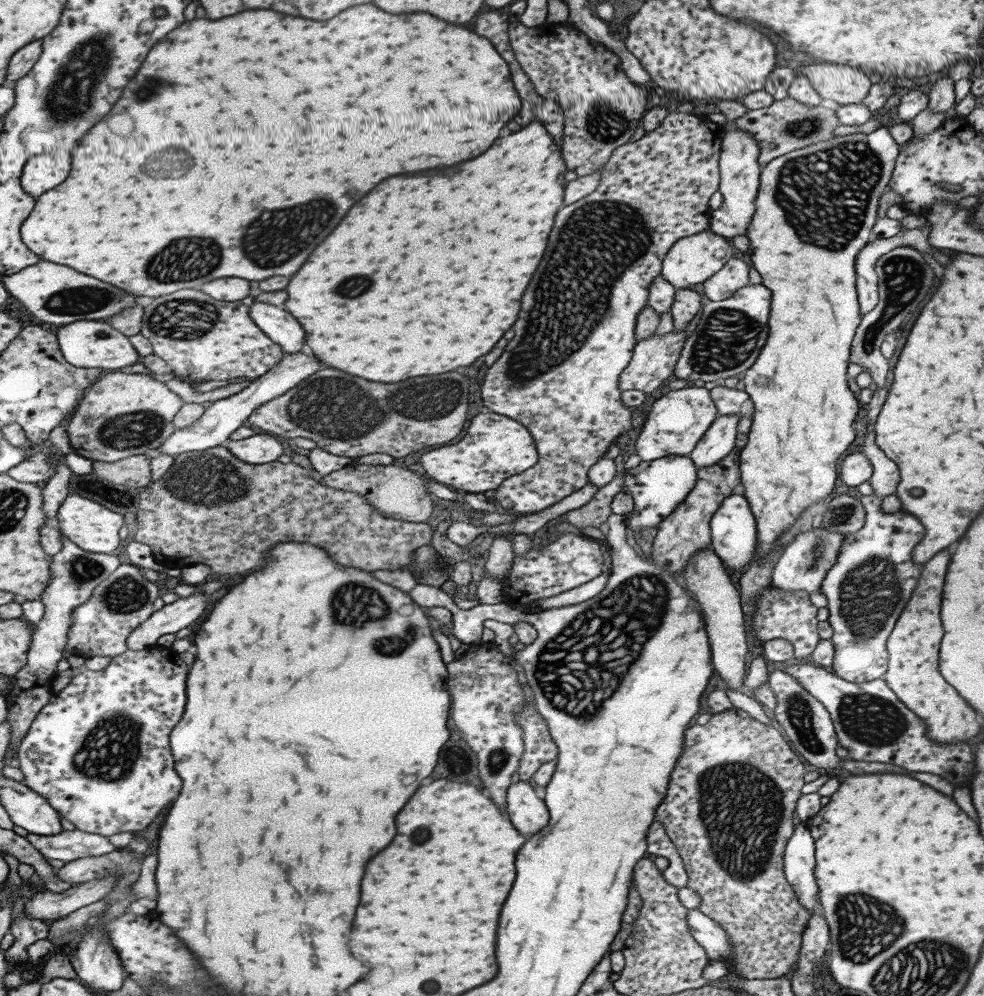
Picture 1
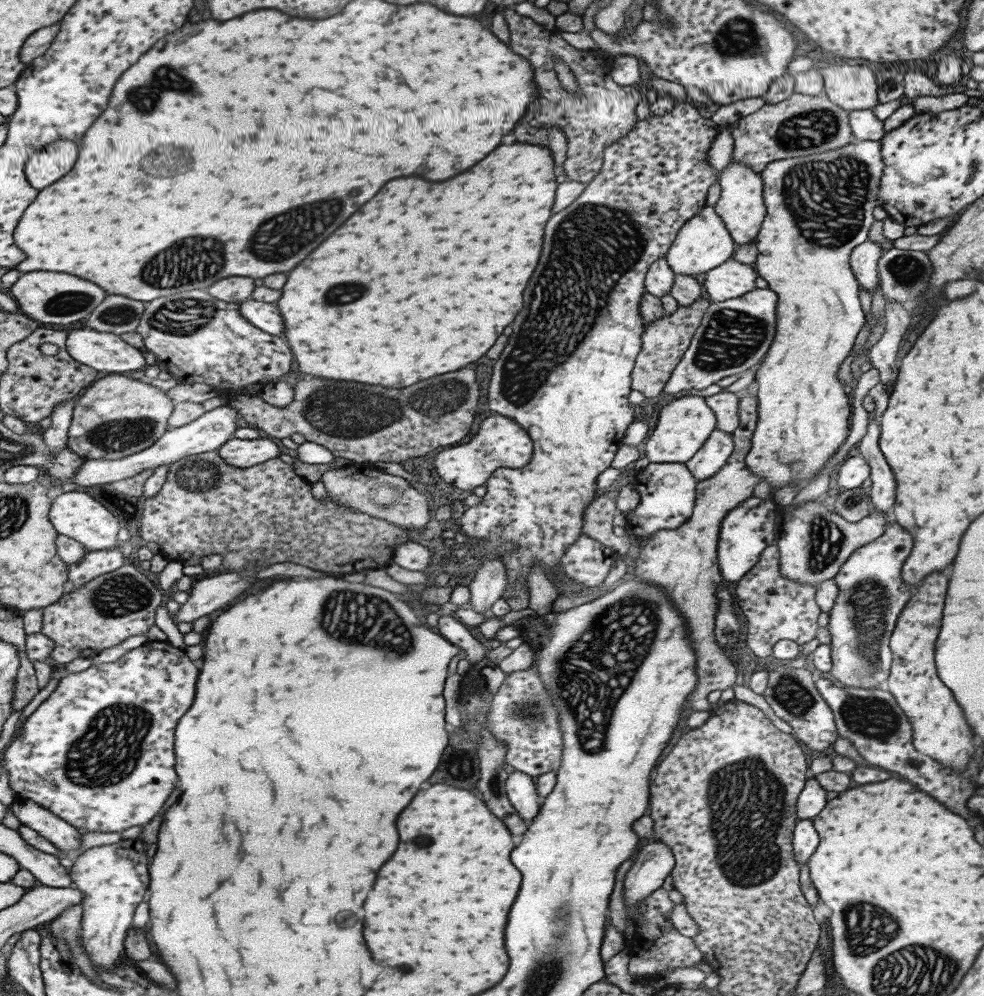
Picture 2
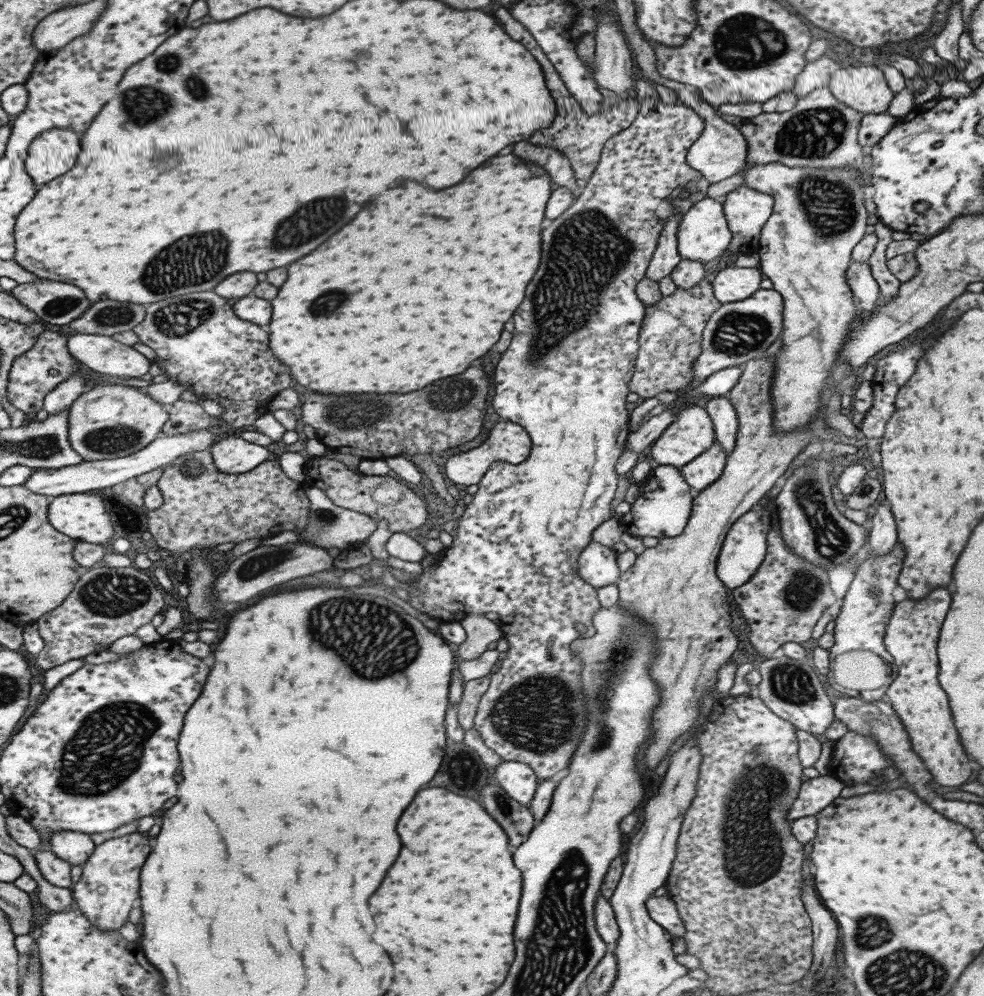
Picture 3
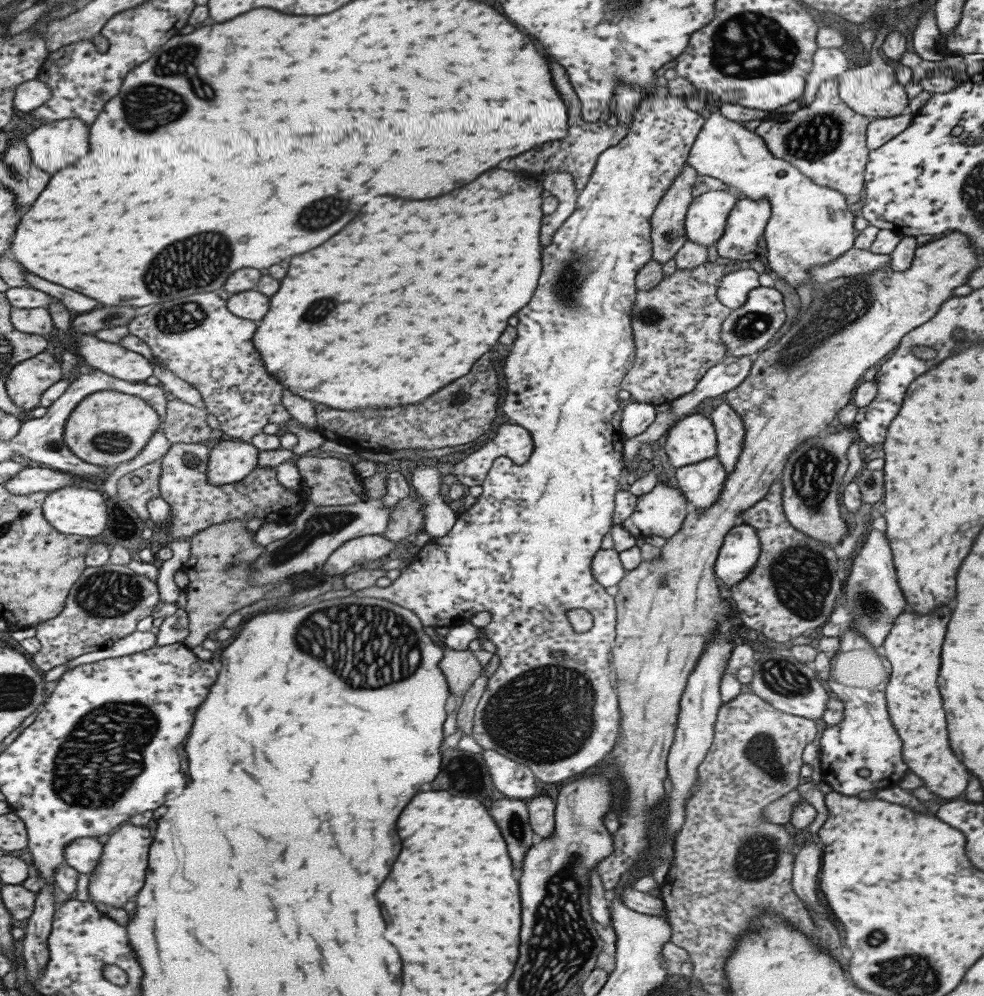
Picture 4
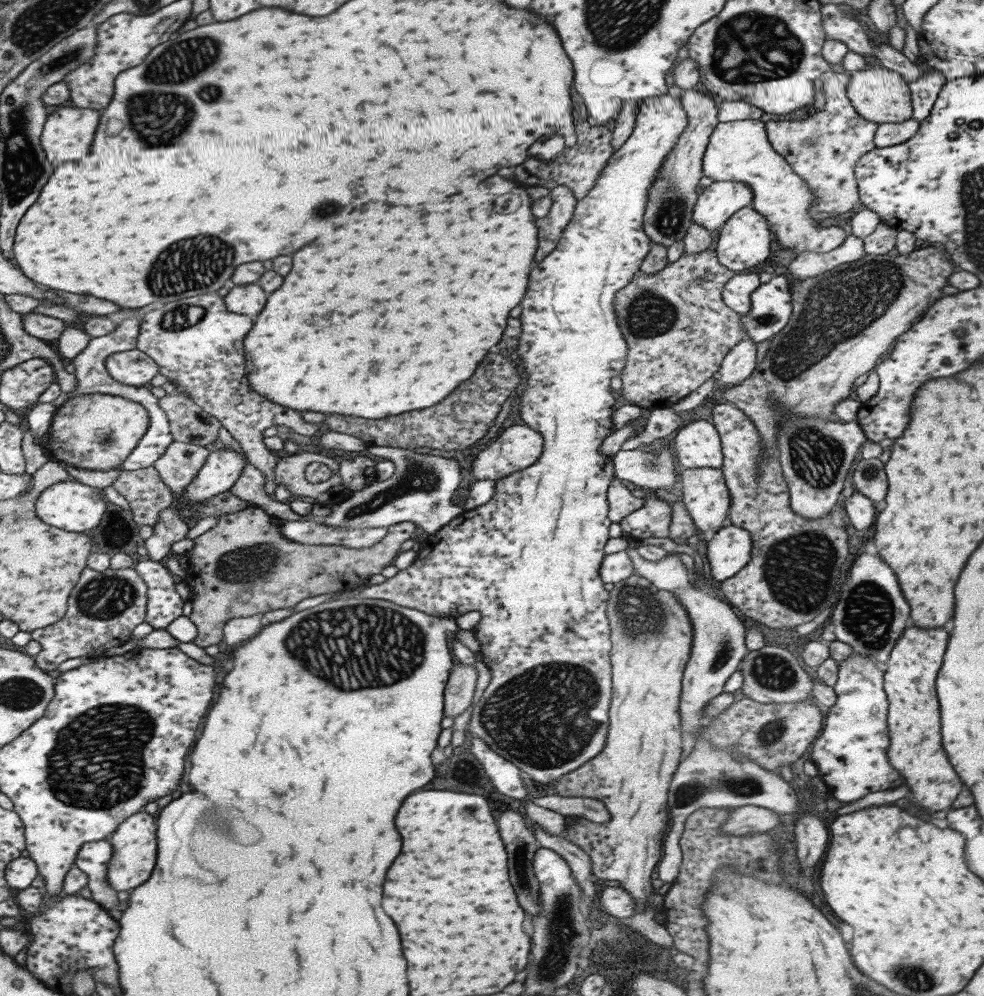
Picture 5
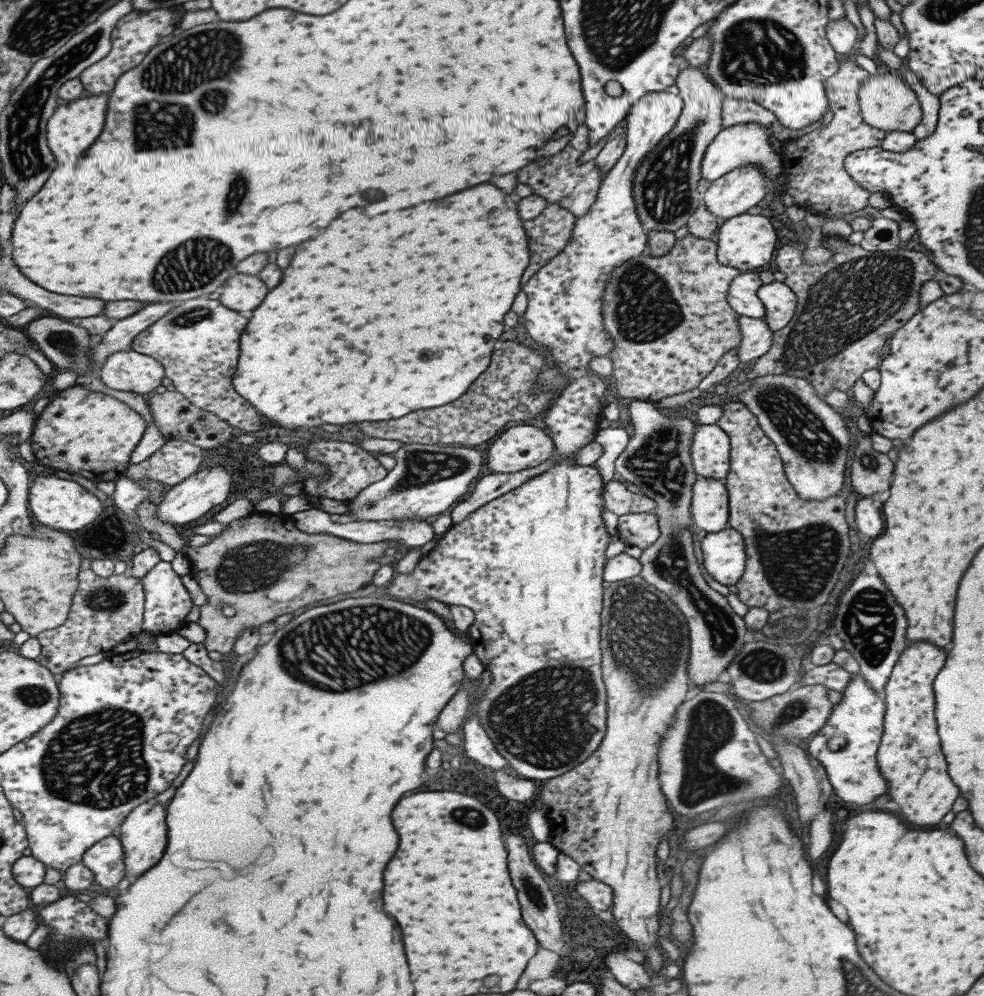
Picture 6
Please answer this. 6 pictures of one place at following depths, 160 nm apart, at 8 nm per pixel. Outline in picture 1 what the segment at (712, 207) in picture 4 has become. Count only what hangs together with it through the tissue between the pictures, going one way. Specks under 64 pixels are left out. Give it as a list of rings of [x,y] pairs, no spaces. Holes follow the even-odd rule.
[[[706,228],[703,232],[679,238],[666,252],[660,268],[663,280],[672,284],[676,289],[692,288],[715,274],[733,256],[729,240]]]

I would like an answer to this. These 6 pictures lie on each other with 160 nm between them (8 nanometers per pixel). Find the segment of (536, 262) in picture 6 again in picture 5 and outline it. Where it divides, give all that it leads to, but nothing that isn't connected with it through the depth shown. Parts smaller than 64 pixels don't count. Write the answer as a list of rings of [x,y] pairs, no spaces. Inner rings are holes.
[[[563,185],[554,186],[548,196],[552,200],[550,209],[543,218],[535,222],[537,238],[539,238],[535,262],[545,258],[557,246],[561,231],[572,217],[577,201],[573,193]]]

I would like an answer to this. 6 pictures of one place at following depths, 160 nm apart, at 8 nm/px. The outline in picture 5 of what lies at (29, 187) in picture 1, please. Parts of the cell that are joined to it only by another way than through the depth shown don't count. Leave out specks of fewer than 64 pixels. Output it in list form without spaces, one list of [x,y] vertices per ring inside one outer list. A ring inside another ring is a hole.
[[[65,105],[49,113],[42,126],[39,144],[51,164],[77,160],[87,154],[100,112]]]

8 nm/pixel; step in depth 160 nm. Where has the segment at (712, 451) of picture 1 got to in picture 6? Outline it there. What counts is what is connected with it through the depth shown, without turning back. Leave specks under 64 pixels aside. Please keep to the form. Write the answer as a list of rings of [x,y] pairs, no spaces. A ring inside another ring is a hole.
[[[695,474],[695,482],[691,484],[690,514],[692,525],[696,530],[705,530],[706,533],[719,532],[728,523],[728,498],[722,481],[715,478],[703,478]]]

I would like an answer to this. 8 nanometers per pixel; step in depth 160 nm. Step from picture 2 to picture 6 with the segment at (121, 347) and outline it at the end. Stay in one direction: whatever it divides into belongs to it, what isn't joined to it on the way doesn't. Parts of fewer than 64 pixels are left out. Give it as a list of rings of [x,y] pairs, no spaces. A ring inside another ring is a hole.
[[[127,350],[110,354],[98,370],[98,377],[107,388],[147,397],[160,385],[164,370],[150,355]]]

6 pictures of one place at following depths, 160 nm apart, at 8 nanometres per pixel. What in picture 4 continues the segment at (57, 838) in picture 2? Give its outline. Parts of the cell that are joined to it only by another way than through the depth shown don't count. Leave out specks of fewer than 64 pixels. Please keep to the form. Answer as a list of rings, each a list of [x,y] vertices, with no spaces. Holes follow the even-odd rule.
[[[75,837],[74,841],[68,842],[64,846],[64,862],[79,874],[89,876],[97,864],[102,846],[103,844],[98,843],[96,838]]]

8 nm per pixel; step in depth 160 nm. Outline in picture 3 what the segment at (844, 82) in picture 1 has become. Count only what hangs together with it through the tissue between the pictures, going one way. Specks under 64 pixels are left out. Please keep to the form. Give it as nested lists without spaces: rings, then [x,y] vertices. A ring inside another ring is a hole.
[[[873,65],[839,68],[831,73],[827,87],[839,103],[863,115],[885,113],[894,95],[886,85],[881,69]]]

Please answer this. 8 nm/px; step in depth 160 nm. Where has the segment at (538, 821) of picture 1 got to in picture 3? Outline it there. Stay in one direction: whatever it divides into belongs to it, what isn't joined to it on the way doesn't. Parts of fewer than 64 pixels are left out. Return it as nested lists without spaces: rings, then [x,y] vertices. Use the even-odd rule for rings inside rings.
[[[502,760],[492,770],[492,781],[496,782],[509,798],[528,806],[538,785],[534,772],[526,764],[509,760]]]

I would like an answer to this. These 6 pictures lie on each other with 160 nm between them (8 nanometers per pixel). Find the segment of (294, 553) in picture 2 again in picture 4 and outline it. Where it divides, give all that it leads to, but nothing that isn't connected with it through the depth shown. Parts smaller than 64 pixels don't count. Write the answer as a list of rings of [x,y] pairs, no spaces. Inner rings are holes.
[[[177,443],[172,444],[162,456],[158,490],[159,496],[171,510],[171,520],[164,528],[169,538],[188,540],[200,530],[237,519],[247,522],[251,518],[258,518],[262,524],[271,523],[275,518],[281,519],[281,513],[289,523],[300,514],[304,501],[298,492],[279,486],[275,470],[255,468],[246,478],[233,485],[209,486],[205,478],[209,452],[207,446],[201,443]],[[267,511],[269,515],[277,516],[266,518]]]

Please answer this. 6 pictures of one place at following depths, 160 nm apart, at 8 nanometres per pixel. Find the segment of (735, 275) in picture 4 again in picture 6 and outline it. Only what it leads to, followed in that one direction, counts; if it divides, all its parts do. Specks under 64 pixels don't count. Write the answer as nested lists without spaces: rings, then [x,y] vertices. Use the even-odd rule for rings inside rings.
[[[740,272],[731,280],[727,289],[726,301],[735,314],[761,319],[764,315],[762,302],[757,298],[759,286],[758,273]]]

